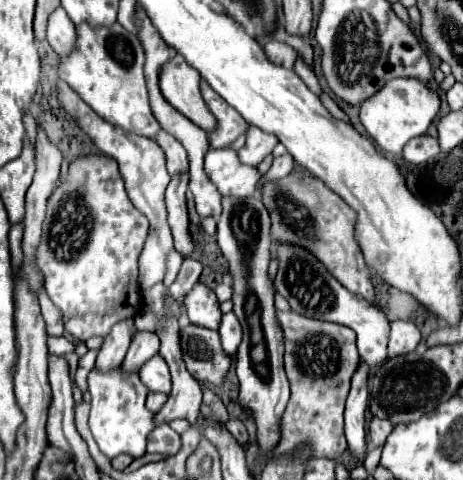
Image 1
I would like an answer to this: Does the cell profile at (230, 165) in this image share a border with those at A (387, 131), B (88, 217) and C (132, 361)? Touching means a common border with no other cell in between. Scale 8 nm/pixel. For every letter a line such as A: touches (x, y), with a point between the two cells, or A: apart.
A: apart
B: apart
C: apart

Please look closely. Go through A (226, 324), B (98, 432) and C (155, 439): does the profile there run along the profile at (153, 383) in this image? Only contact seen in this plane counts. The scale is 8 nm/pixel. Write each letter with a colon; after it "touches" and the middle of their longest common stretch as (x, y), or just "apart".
A: apart
B: touches (142, 382)
C: apart

